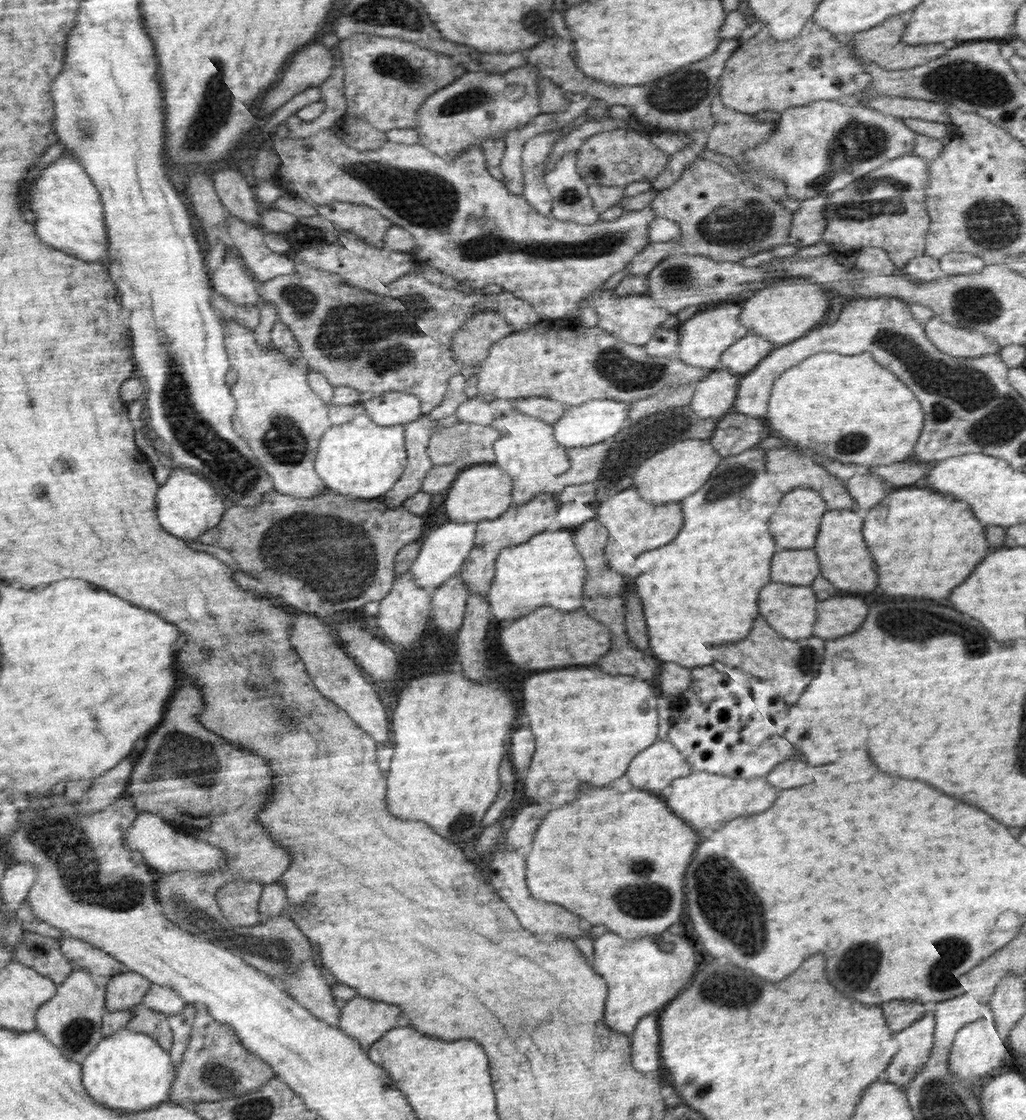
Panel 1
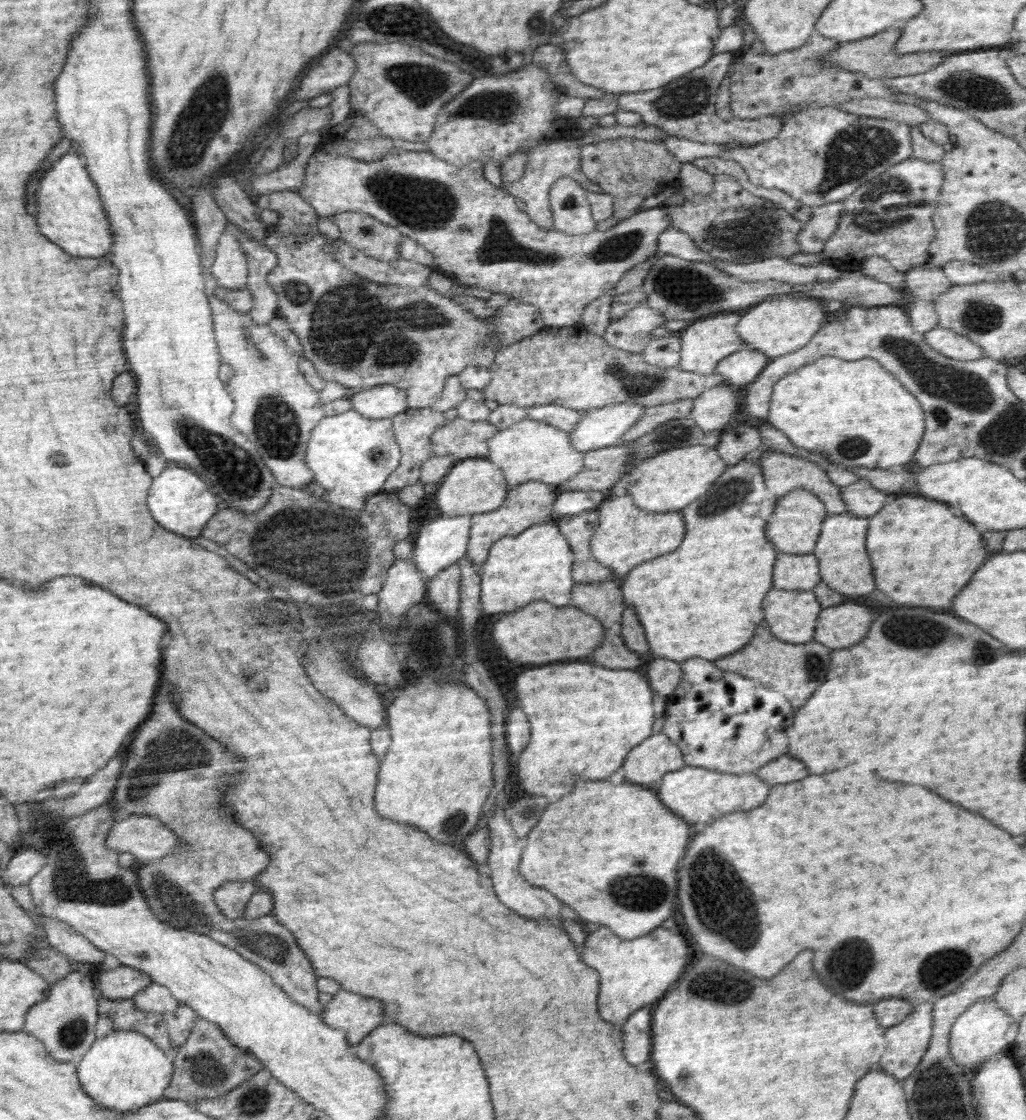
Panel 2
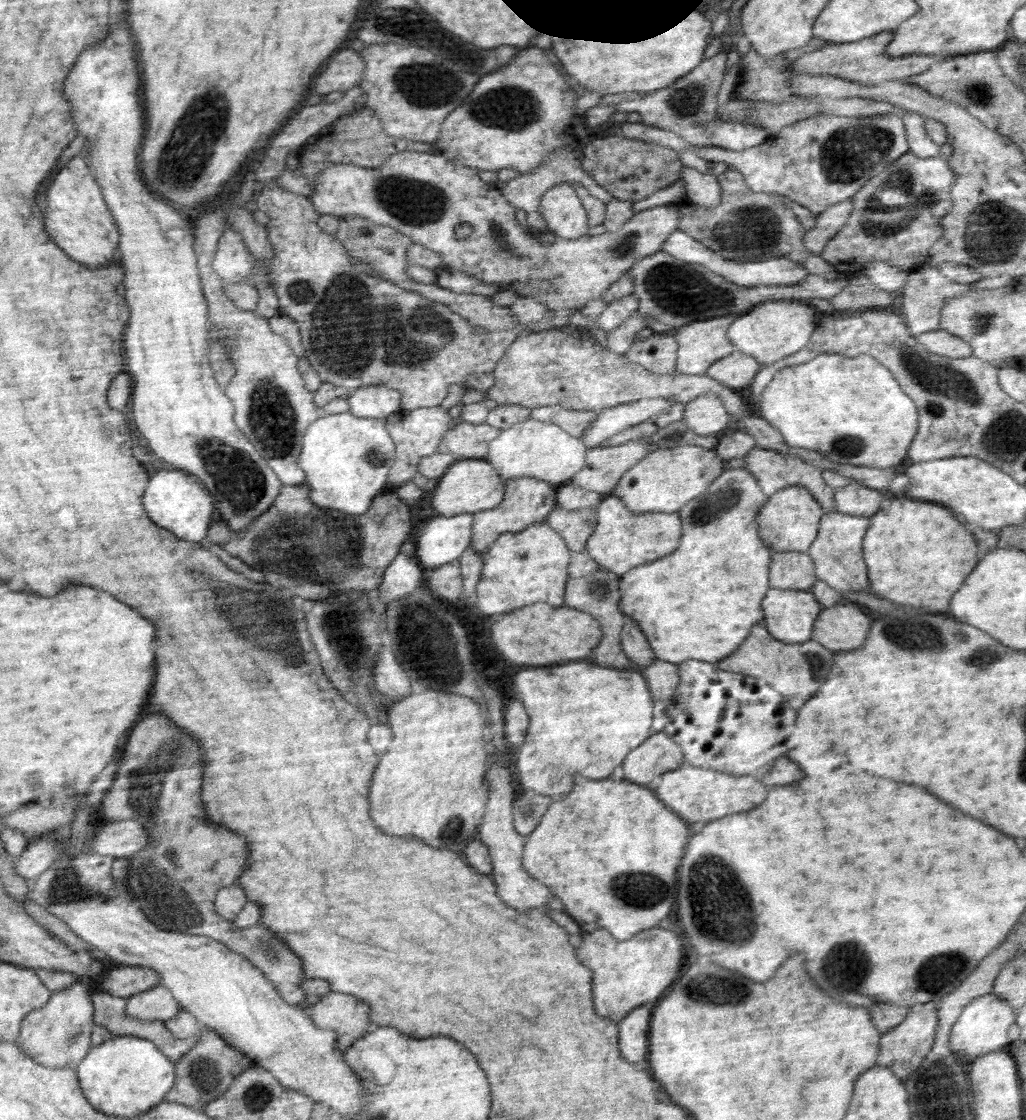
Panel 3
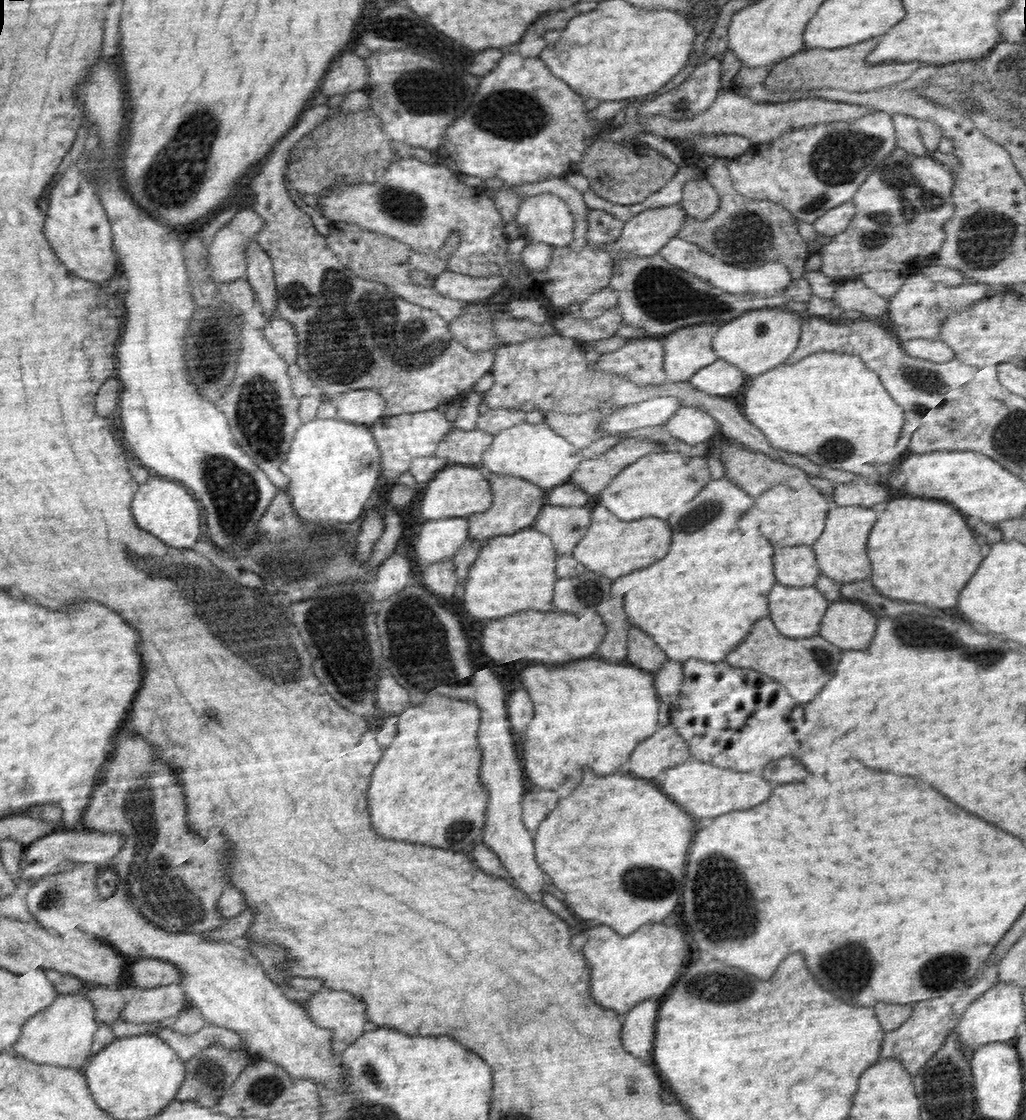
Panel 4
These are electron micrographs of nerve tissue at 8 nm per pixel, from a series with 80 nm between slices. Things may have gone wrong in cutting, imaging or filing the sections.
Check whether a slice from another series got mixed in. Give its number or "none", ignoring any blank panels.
none

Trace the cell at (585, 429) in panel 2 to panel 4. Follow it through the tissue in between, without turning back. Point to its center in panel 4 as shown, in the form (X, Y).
(657, 412)

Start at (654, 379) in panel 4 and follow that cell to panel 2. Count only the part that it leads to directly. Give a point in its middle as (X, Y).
(663, 352)

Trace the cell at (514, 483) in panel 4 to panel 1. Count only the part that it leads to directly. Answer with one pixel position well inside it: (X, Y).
(521, 523)

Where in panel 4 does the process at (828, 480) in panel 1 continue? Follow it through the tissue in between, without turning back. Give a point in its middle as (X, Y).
(754, 473)

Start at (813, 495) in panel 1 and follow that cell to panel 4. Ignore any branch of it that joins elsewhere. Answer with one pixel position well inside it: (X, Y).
(795, 514)

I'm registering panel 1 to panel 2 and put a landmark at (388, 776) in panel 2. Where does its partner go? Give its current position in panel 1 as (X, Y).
(393, 782)

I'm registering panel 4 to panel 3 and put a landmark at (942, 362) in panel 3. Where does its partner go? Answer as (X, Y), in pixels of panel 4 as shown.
(934, 367)

